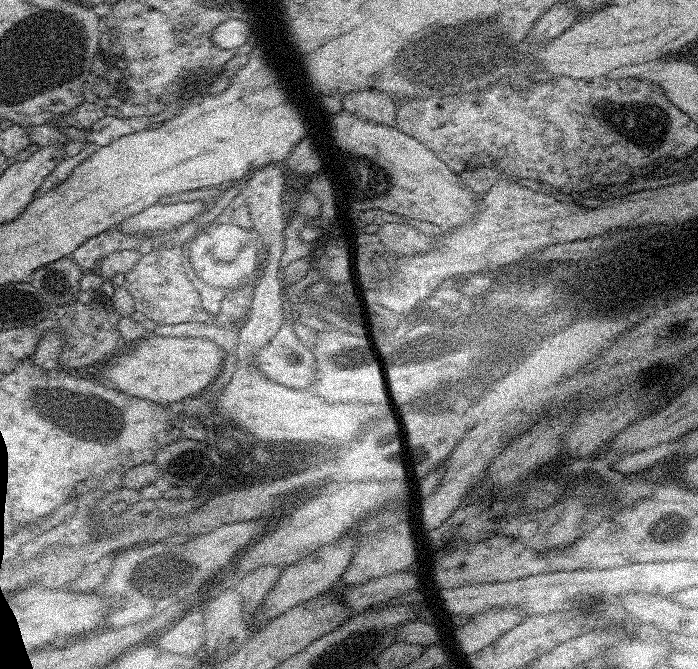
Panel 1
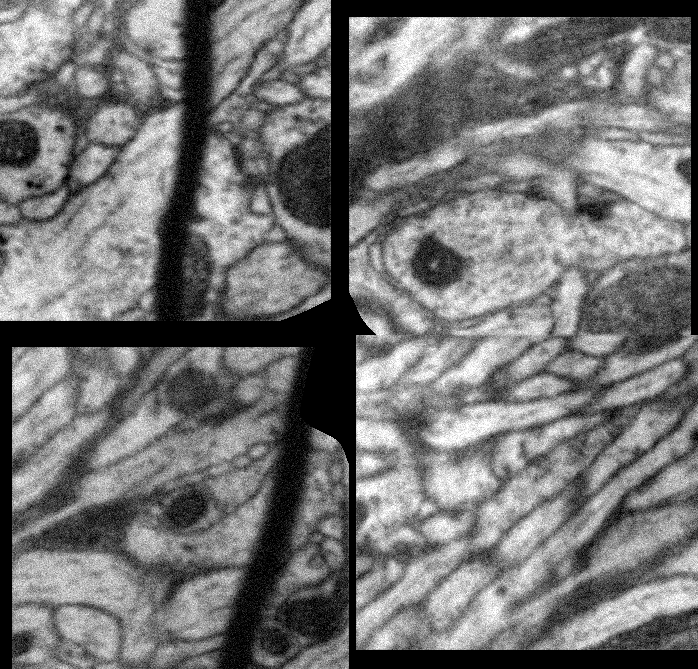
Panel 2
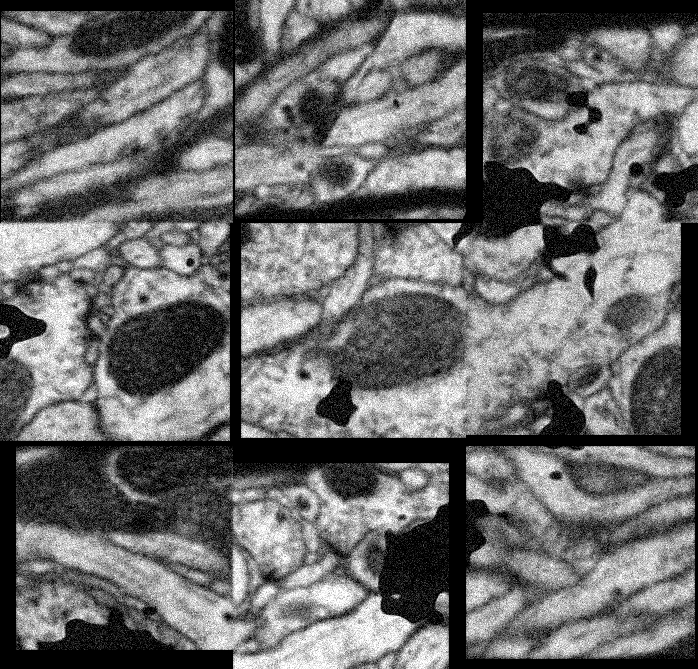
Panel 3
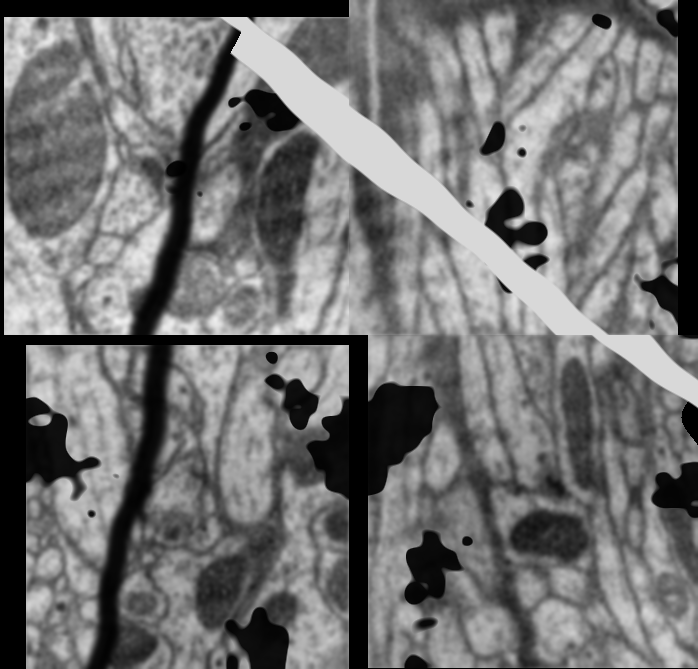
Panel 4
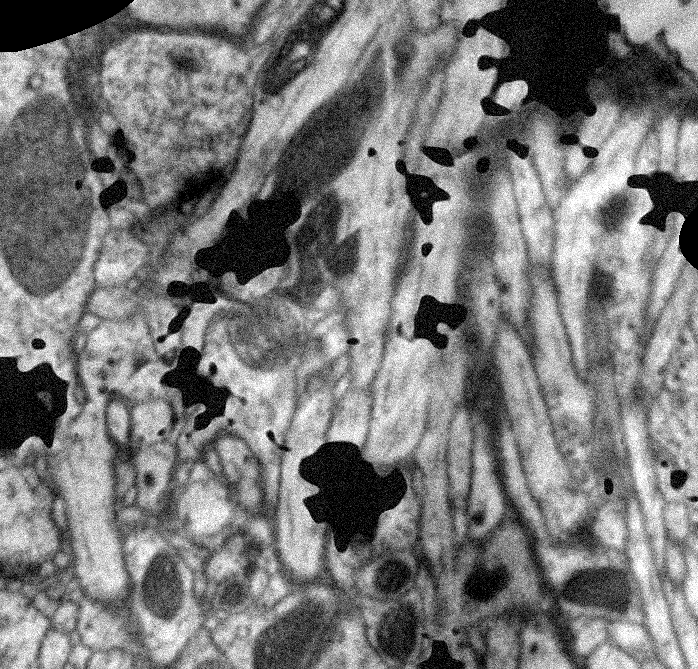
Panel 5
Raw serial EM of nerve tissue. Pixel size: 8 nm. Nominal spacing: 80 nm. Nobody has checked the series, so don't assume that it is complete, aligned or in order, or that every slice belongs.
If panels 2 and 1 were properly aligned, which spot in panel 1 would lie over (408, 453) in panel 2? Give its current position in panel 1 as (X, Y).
(597, 579)

